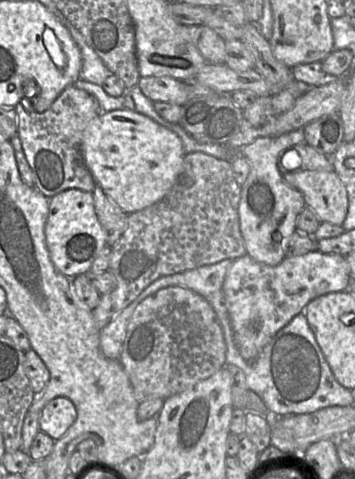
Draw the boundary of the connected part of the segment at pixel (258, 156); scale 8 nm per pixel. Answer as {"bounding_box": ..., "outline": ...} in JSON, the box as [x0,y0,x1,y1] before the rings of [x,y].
{"bounding_box":[238,128,306,265],"outline":[[[303,128],[276,137],[261,137],[240,148],[240,154],[248,159],[250,173],[242,185],[238,206],[240,231],[245,242],[246,254],[266,265],[277,265],[285,258],[285,248],[296,231],[296,220],[306,206],[300,191],[287,184],[278,166],[282,151],[304,144]]]}

